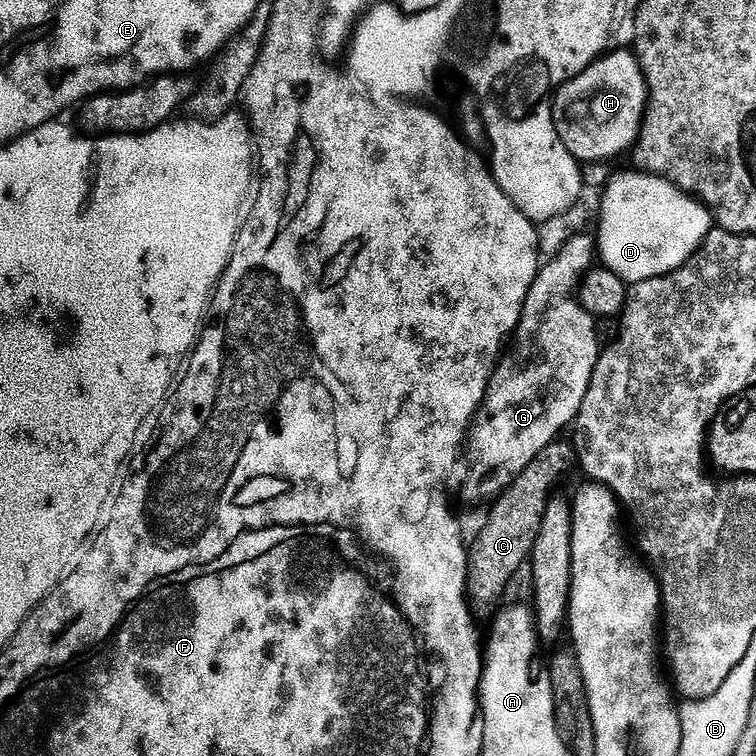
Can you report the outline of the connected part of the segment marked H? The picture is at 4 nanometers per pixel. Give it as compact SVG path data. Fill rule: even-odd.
M613 50L593 62L582 74L565 82L556 110L562 142L566 150L585 165L600 161L612 162L615 156L633 151L634 145L640 138L640 127L644 125L644 110L647 106L648 83L644 81L644 72L640 69L640 61L637 60L635 51Z

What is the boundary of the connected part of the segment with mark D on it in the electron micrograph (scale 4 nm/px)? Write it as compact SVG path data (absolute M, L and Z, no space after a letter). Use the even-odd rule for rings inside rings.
M616 172L603 189L598 217L598 256L625 284L669 276L697 255L712 232L714 217L705 204L676 184L651 172ZM604 259L604 260L603 260Z

